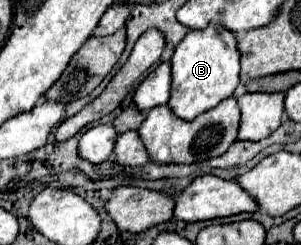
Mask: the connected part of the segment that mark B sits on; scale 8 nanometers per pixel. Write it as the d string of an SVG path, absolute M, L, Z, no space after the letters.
M209 23L207 29L189 31L185 39L177 45L171 57L171 99L169 107L175 117L185 121L217 107L223 99L231 97L239 85L239 51L237 39L231 31L219 27L219 23Z

